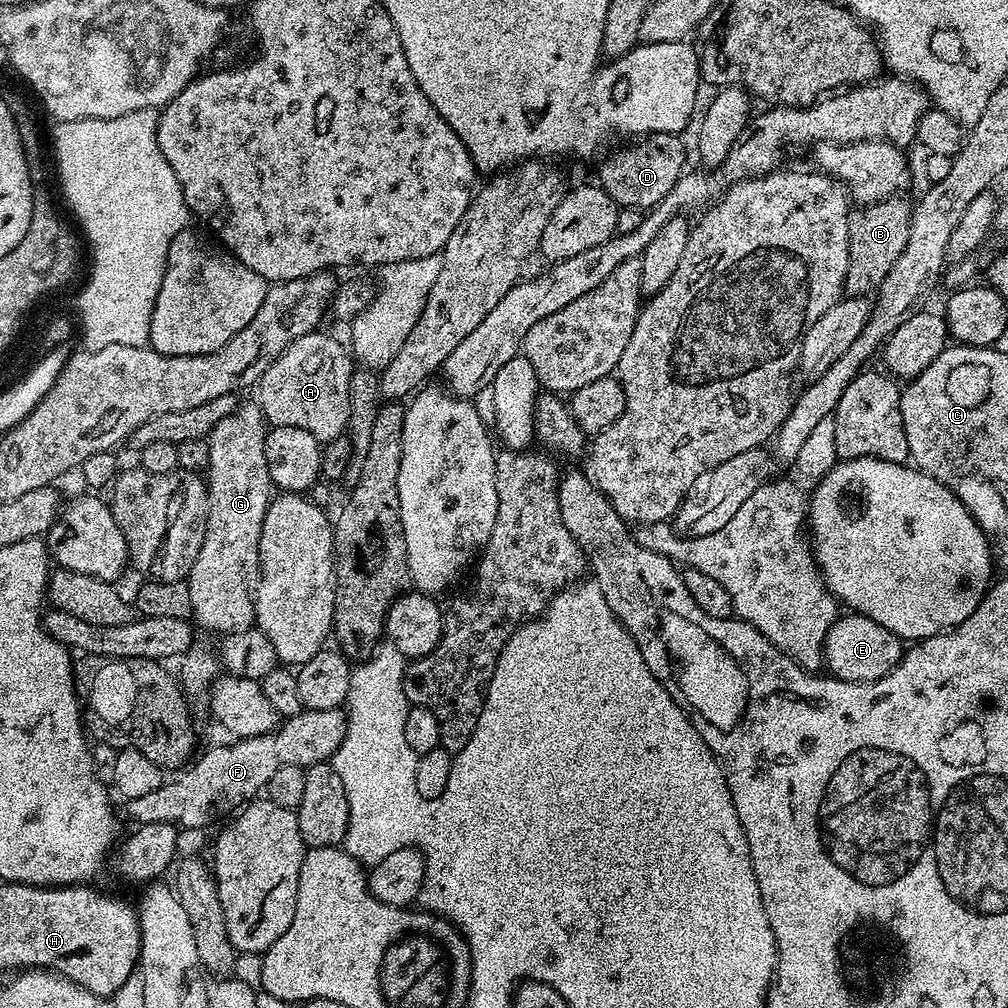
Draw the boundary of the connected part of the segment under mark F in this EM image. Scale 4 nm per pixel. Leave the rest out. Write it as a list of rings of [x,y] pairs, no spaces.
[[[341,708],[332,710],[310,711],[303,709],[294,716],[287,717],[272,732],[264,735],[241,737],[233,741],[230,746],[216,746],[206,751],[200,758],[193,761],[190,767],[175,769],[158,789],[153,793],[142,794],[125,803],[129,816],[137,825],[178,823],[182,828],[200,828],[206,822],[206,812],[212,804],[226,798],[232,802],[244,802],[259,795],[266,787],[271,775],[283,766],[300,766],[307,768],[310,765],[325,763],[331,759],[338,746],[341,745],[348,730],[347,713]]]

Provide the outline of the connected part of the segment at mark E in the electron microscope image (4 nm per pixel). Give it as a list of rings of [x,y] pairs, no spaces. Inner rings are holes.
[[[844,614],[832,623],[832,629],[824,639],[822,664],[829,668],[835,679],[848,686],[869,684],[894,670],[906,648],[899,636],[895,636],[886,626],[874,622],[865,616]]]

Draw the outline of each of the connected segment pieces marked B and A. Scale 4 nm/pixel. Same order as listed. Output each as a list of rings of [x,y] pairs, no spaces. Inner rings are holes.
[[[889,198],[869,205],[860,212],[853,211],[848,217],[848,269],[844,279],[844,292],[848,296],[863,296],[875,293],[898,262],[898,254],[906,248],[912,221],[912,208],[901,198]]]
[[[317,330],[298,338],[264,371],[258,382],[258,403],[269,425],[294,426],[327,442],[345,435],[348,427],[354,360],[345,345],[343,348],[334,337],[322,333]]]

